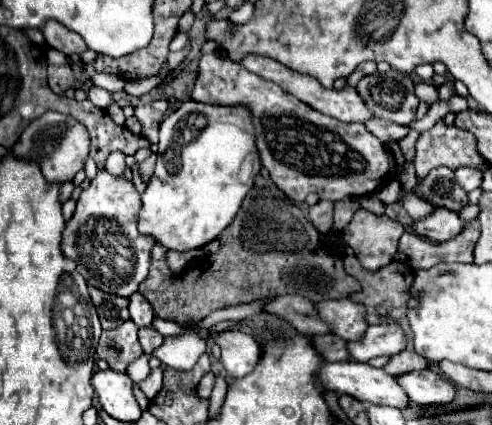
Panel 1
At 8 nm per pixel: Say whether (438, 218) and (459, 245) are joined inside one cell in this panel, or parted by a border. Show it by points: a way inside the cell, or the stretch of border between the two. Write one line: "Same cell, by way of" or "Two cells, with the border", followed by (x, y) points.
Two cells, with the border (411, 231), (436, 242), (445, 242), (463, 231), (465, 221)

